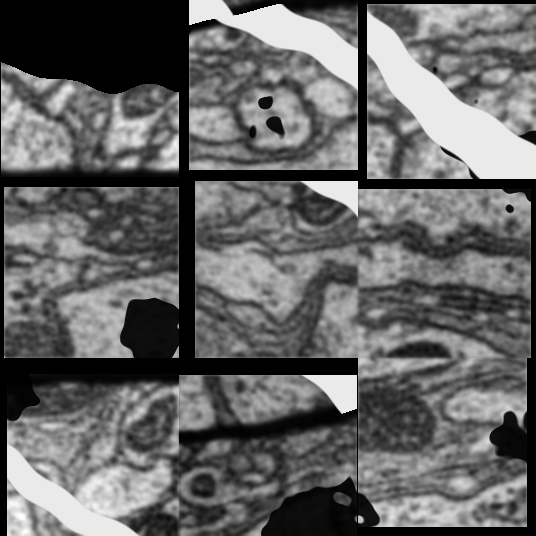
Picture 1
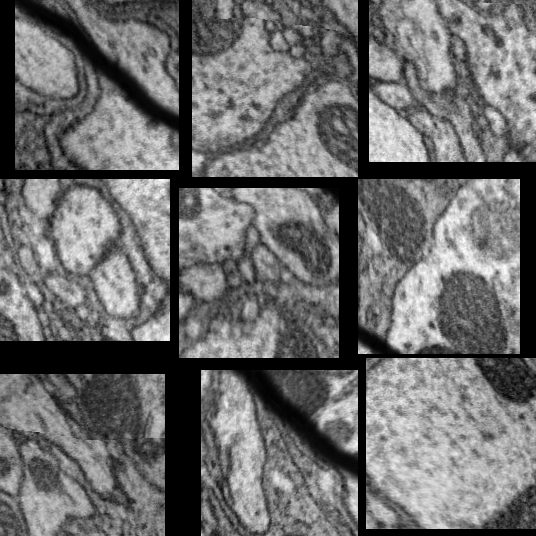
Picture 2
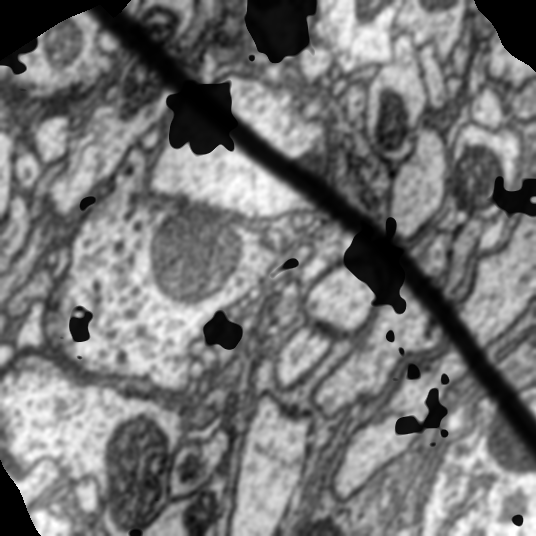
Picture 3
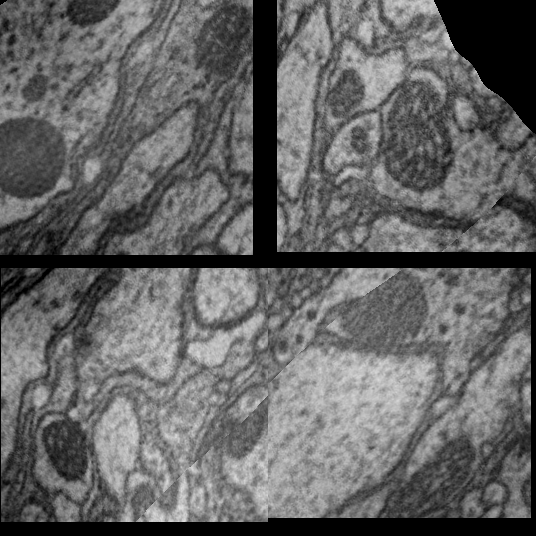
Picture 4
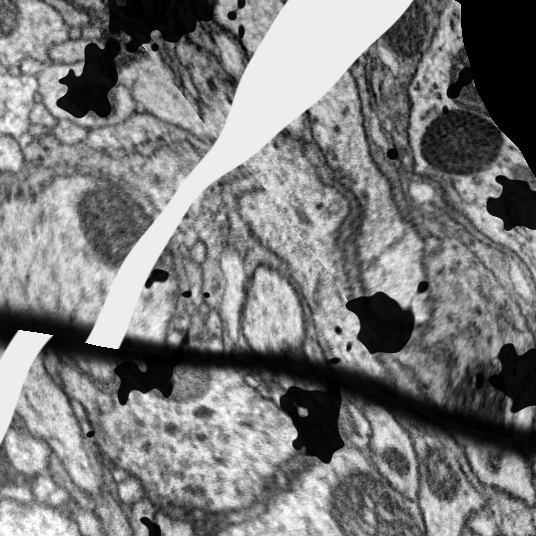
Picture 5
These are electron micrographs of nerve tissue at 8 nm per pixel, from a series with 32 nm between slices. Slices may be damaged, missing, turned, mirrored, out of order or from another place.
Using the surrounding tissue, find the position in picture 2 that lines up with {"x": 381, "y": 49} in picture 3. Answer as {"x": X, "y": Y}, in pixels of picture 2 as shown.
{"x": 238, "y": 213}

